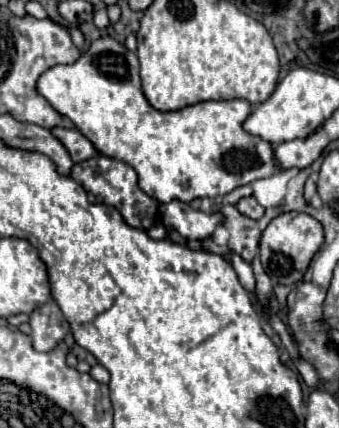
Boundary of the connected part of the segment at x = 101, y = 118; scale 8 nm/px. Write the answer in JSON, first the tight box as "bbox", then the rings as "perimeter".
{"bbox":[35,35,277,203],"perimeter":[[[109,35],[93,41],[75,63],[55,65],[45,71],[37,79],[35,89],[49,101],[49,105],[57,113],[69,117],[75,123],[77,131],[85,135],[101,155],[131,165],[139,177],[139,187],[161,203],[169,203],[173,199],[191,203],[197,197],[227,195],[241,185],[247,185],[261,177],[269,177],[277,171],[271,143],[243,131],[243,121],[251,113],[251,107],[245,99],[201,101],[177,111],[157,111],[147,103],[141,91],[137,55]]]}

